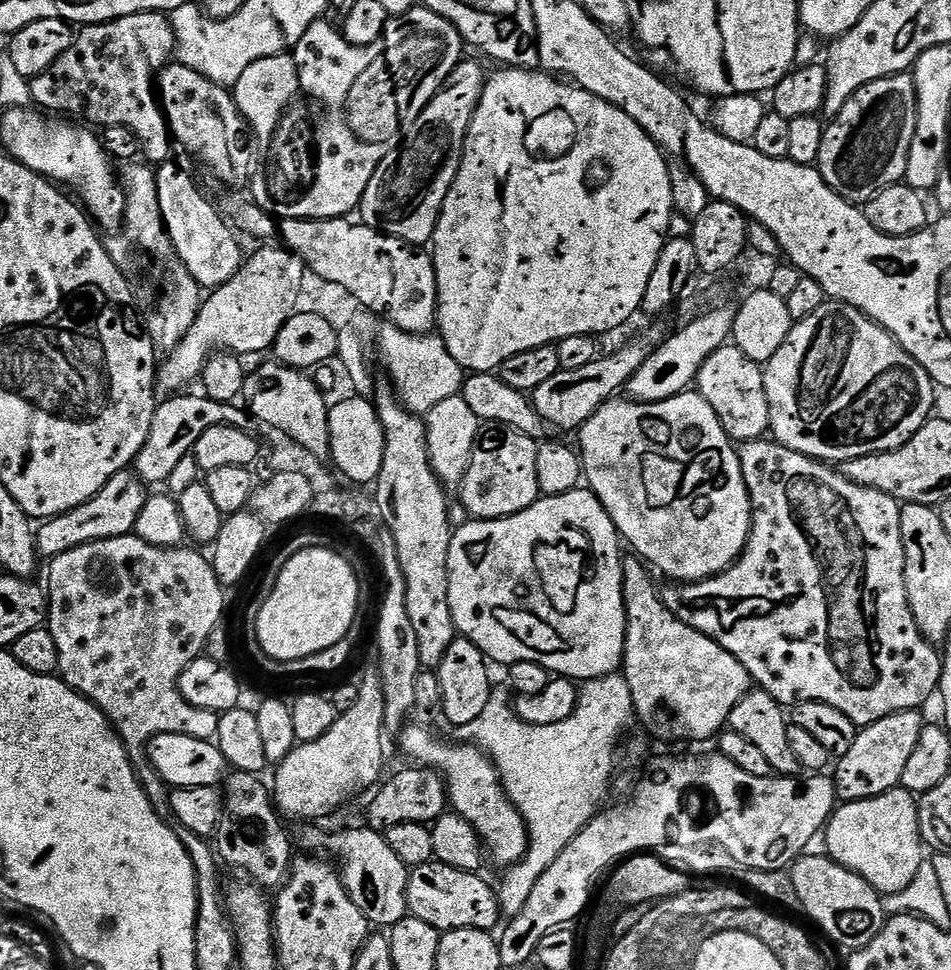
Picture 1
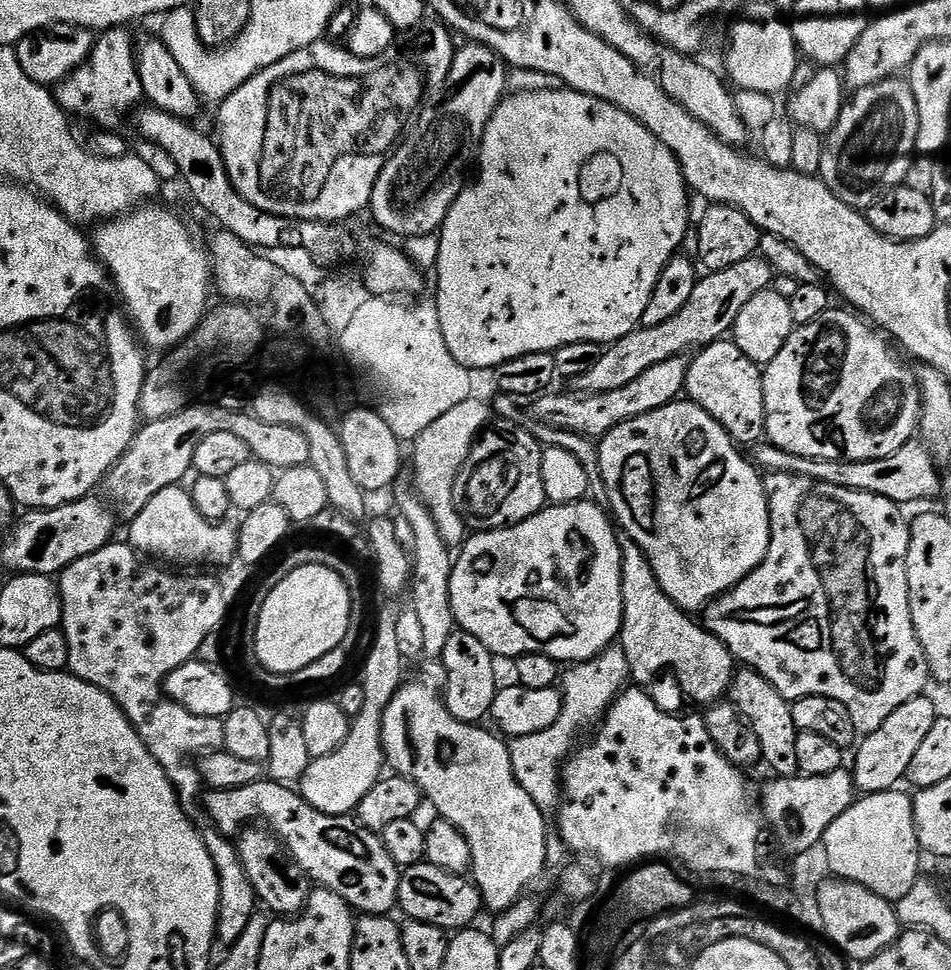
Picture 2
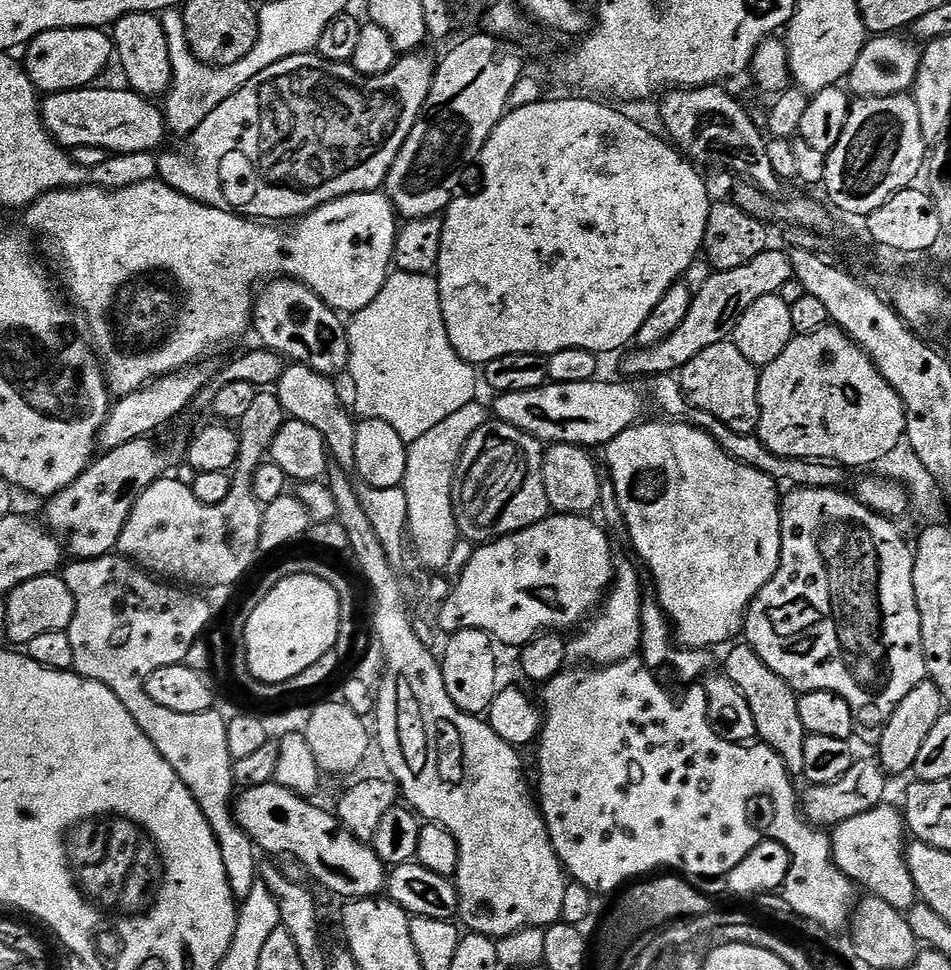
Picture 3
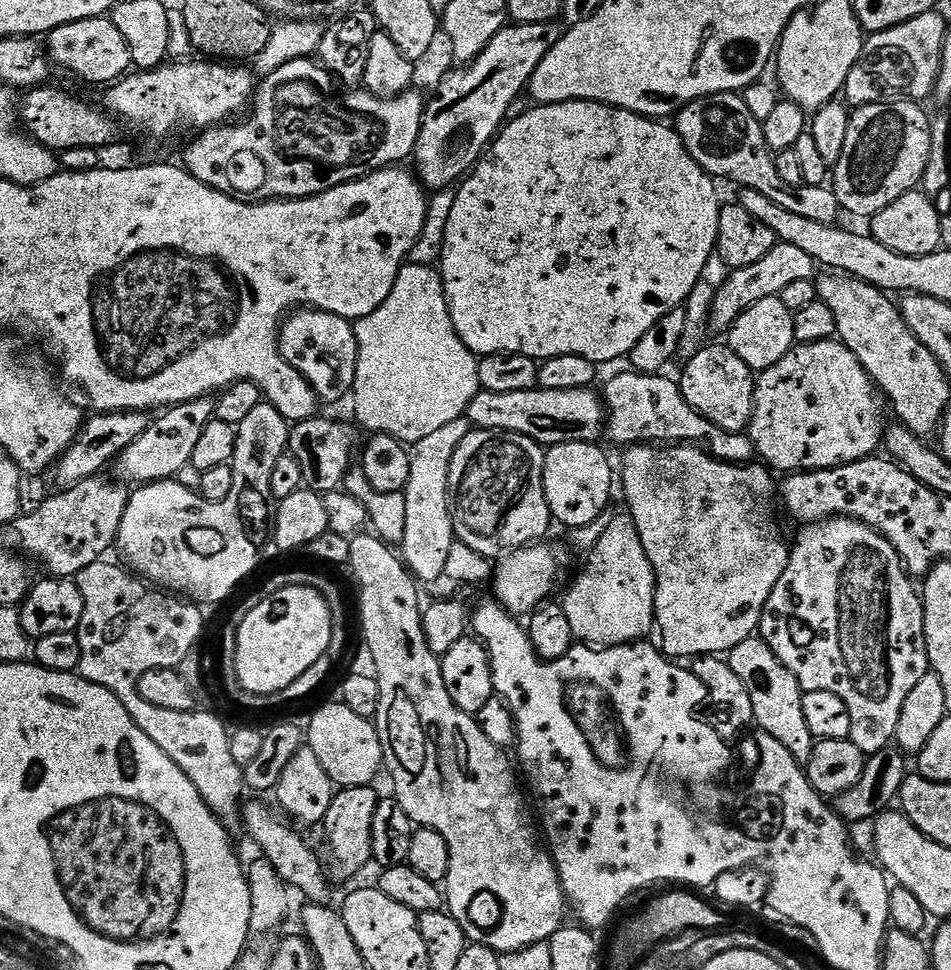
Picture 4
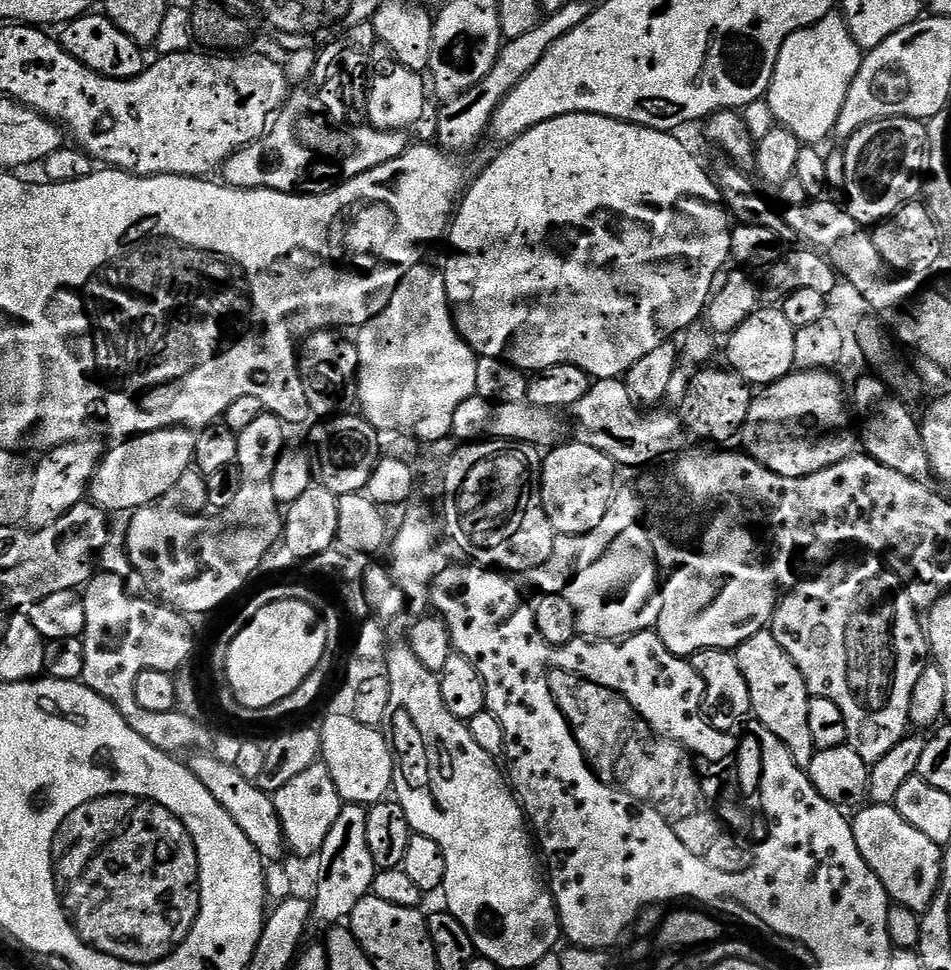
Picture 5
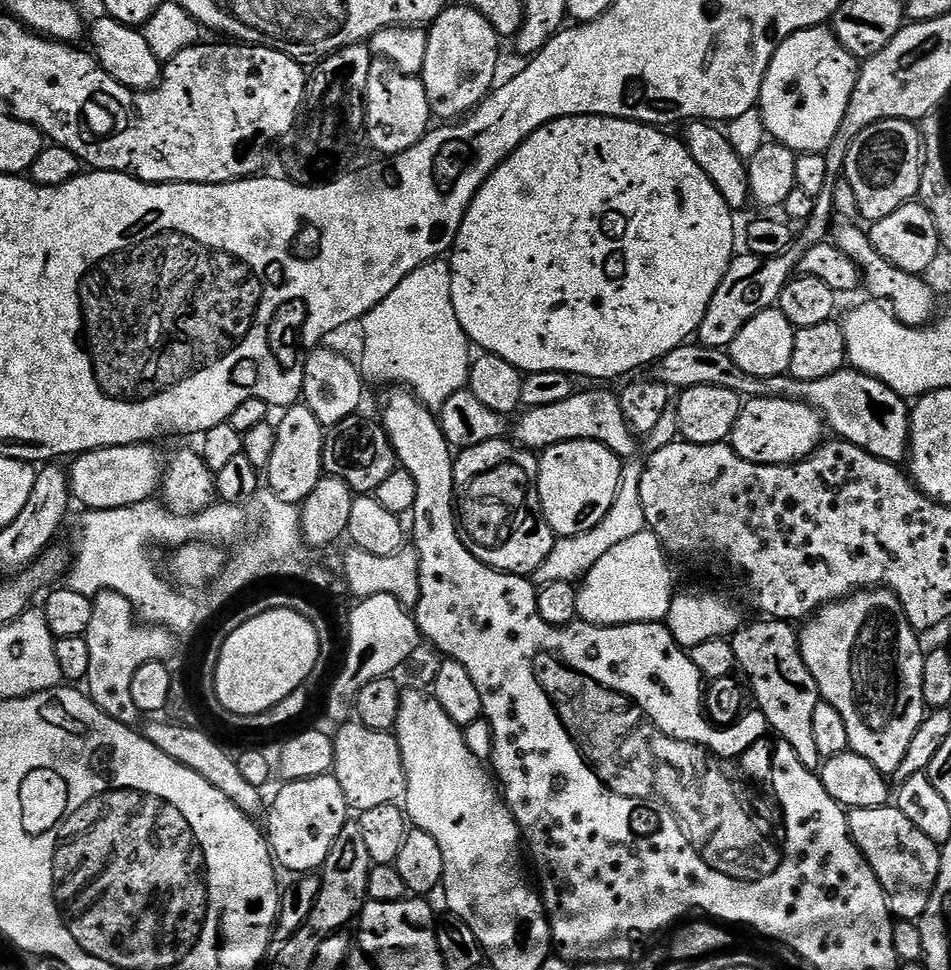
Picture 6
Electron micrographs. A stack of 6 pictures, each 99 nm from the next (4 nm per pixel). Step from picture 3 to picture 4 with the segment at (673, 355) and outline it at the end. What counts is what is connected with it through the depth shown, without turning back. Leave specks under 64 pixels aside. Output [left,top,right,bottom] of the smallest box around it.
[708,242,818,334]

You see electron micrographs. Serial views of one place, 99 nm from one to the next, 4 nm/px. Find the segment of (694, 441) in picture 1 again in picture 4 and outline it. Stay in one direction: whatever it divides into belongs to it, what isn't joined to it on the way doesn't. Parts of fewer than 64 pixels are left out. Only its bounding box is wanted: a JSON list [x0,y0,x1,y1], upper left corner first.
[618,444,789,660]

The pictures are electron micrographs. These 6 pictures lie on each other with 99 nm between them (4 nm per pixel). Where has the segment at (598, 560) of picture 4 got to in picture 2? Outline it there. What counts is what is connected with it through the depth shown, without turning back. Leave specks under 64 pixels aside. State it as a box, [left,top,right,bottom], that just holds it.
[508,646,630,810]

